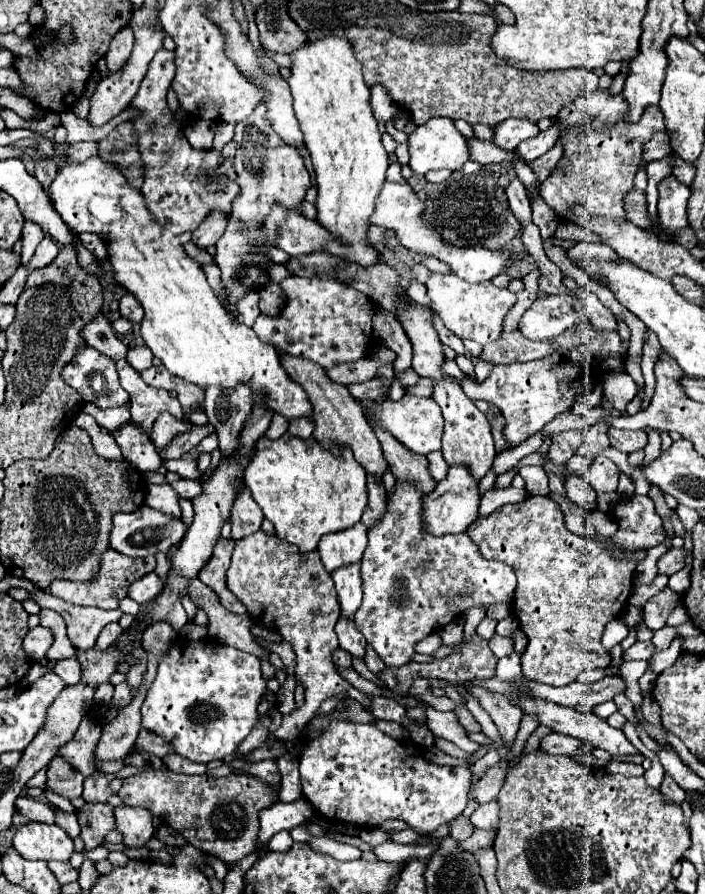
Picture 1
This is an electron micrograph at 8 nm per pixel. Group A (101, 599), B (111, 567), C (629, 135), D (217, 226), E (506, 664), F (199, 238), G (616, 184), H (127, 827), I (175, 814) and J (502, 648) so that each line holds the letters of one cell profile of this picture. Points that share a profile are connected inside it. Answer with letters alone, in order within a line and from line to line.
A B
C G
D F
E
H
I
J

